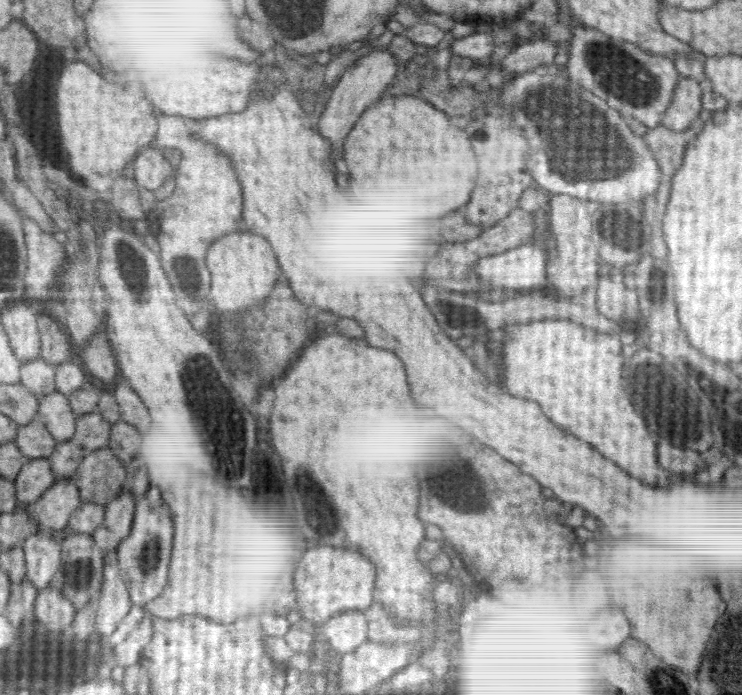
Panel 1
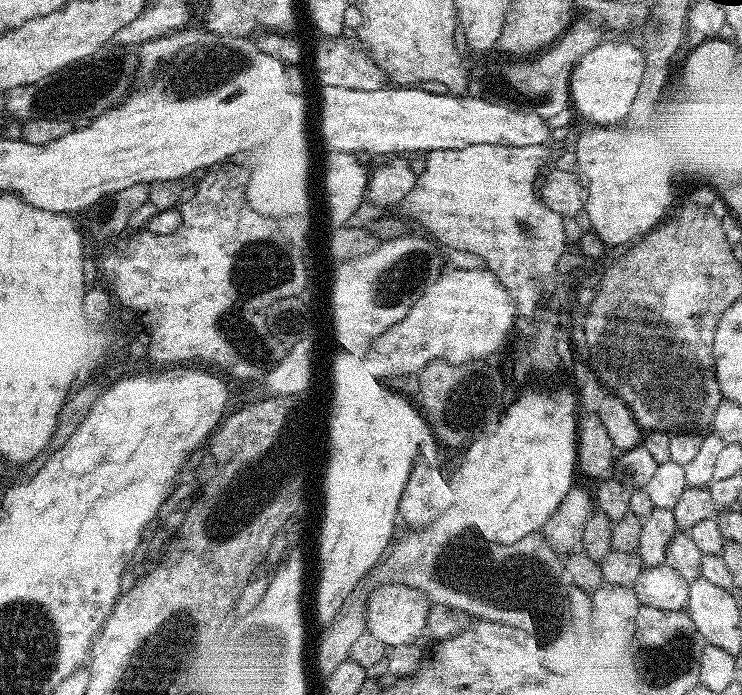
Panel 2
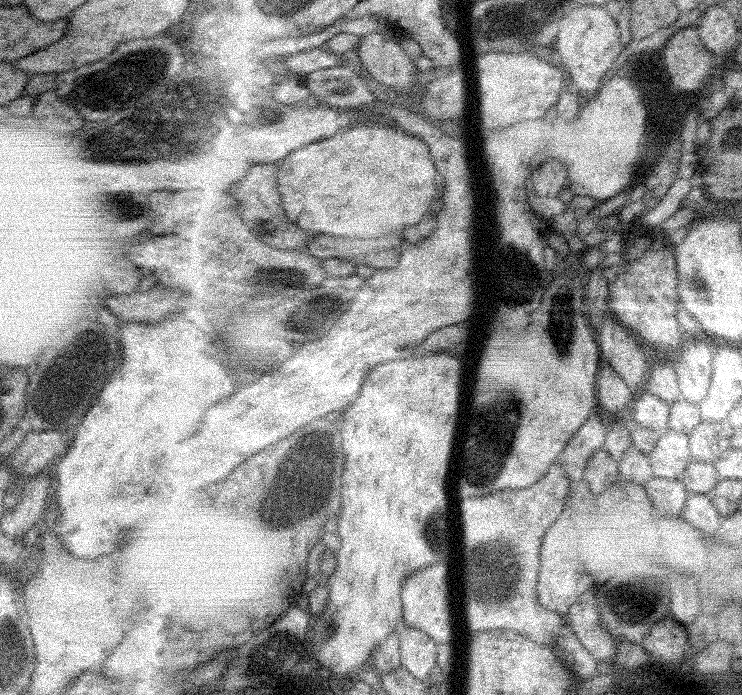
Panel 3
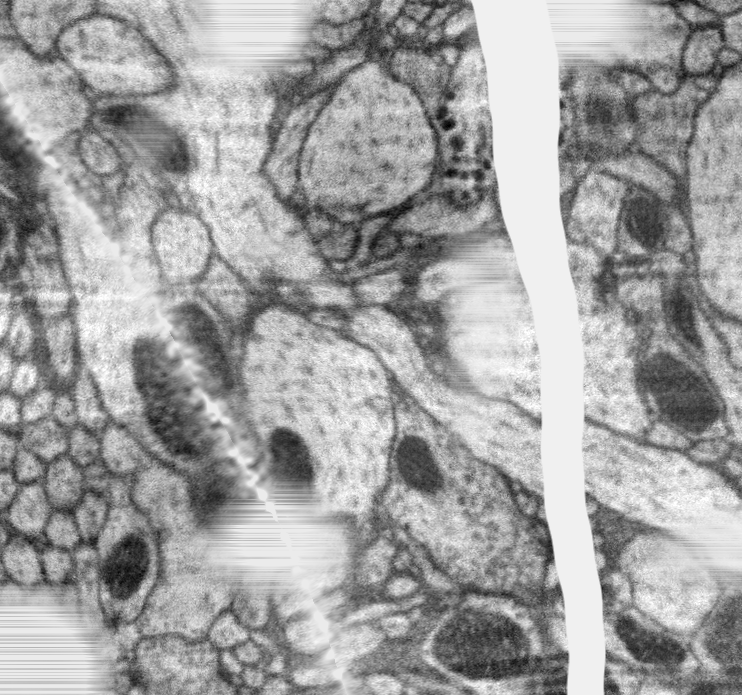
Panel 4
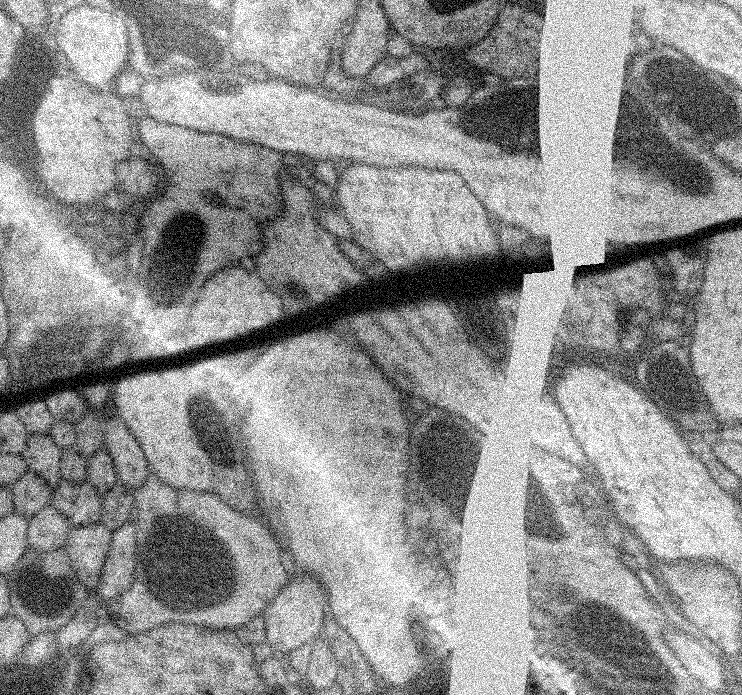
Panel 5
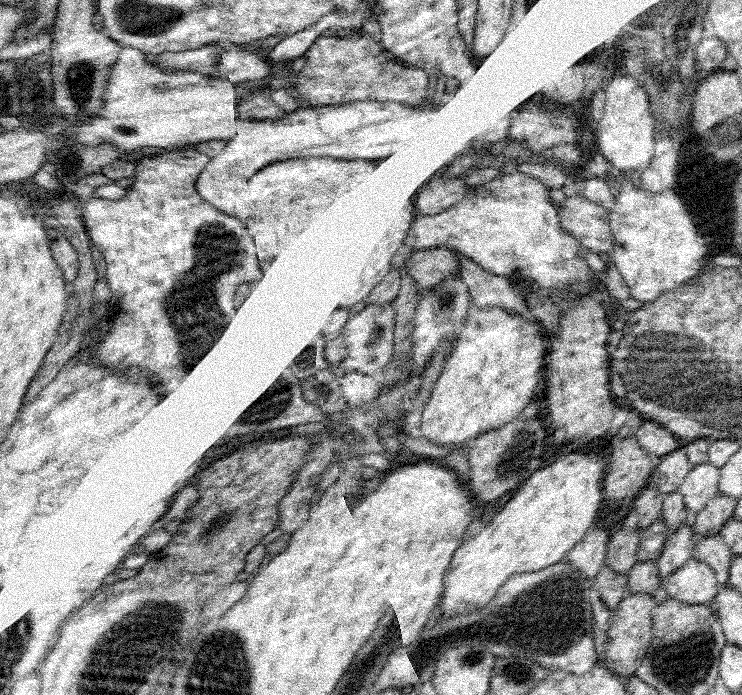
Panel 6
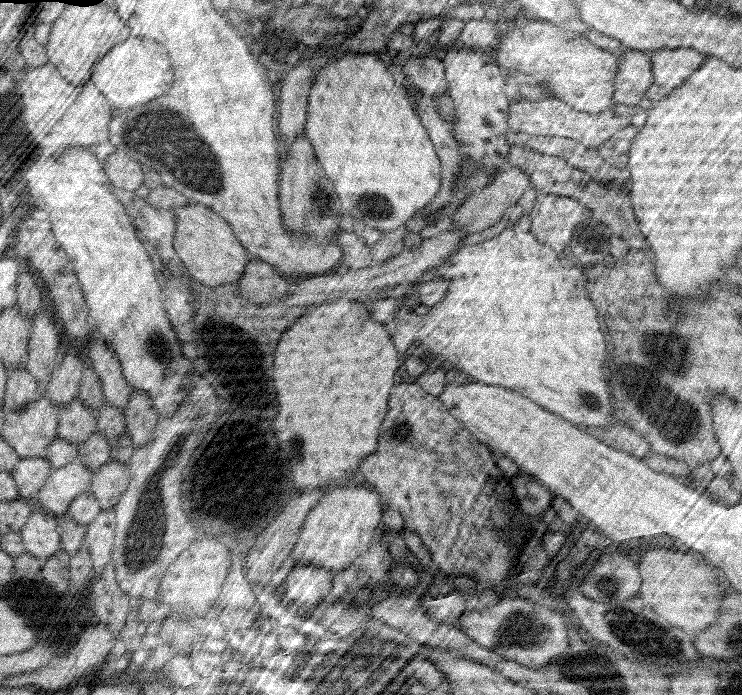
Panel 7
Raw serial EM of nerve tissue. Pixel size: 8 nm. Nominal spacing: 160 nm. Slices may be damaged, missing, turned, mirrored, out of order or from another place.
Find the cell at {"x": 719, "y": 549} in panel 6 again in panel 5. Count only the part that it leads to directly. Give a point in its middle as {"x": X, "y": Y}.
{"x": 30, "y": 494}

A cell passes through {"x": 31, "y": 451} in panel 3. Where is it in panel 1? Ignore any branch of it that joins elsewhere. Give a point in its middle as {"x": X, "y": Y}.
{"x": 676, "y": 461}

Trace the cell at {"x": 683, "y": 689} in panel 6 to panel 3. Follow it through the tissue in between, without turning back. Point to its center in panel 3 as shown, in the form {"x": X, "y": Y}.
{"x": 634, "y": 600}

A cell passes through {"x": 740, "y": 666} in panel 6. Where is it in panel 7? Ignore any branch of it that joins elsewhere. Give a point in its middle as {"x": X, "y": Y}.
{"x": 41, "y": 538}

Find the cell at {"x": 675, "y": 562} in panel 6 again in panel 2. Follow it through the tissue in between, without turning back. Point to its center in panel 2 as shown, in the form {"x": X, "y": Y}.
{"x": 658, "y": 528}

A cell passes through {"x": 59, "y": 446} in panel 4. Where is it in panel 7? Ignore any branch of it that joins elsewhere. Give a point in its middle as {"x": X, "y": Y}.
{"x": 76, "y": 424}

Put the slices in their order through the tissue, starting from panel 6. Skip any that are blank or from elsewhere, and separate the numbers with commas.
6, 2, 5, 3, 1, 4, 7

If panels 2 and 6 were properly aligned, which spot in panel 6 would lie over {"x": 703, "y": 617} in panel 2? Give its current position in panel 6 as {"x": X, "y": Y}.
{"x": 720, "y": 601}

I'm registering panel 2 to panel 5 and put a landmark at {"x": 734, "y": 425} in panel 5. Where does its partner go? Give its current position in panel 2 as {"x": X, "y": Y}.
{"x": 17, "y": 416}

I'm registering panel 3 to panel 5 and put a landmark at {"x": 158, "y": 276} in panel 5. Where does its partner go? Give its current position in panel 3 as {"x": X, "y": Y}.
{"x": 523, "y": 278}

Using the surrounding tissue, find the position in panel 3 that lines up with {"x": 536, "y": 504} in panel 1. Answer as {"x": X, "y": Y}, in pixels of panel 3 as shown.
{"x": 226, "y": 505}

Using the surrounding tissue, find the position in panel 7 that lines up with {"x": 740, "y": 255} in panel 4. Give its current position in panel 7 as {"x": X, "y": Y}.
{"x": 682, "y": 256}

